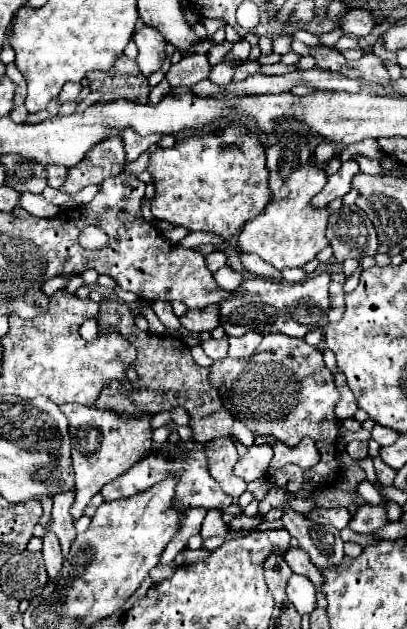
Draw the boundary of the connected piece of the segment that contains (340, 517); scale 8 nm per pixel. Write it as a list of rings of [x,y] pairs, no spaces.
[[[316,508],[314,512],[308,514],[308,518],[318,524],[328,524],[328,526],[334,526],[336,530],[342,530],[350,522],[350,512],[348,512],[348,508],[332,508],[332,510]]]

